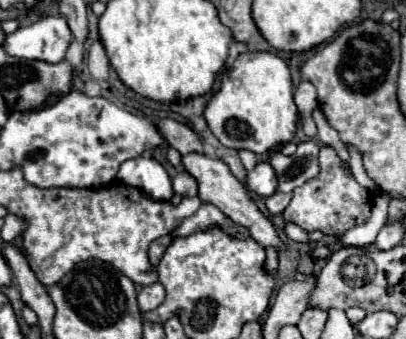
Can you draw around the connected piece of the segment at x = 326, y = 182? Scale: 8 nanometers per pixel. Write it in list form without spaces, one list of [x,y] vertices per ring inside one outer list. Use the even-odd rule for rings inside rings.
[[[332,147],[320,149],[320,175],[302,187],[294,189],[290,205],[284,209],[284,219],[296,223],[306,231],[322,231],[328,237],[342,237],[354,225],[364,225],[370,219],[372,209],[372,191],[362,187],[350,171],[346,171],[342,159]]]

